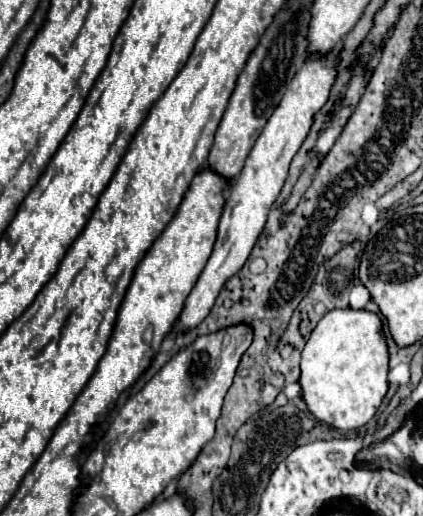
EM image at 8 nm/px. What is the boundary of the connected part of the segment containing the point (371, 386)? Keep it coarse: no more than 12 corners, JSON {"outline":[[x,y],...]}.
{"outline":[[333,309],[301,353],[303,401],[337,429],[377,413],[381,319]]}

